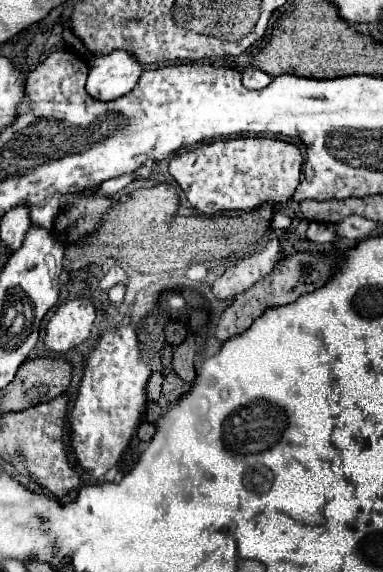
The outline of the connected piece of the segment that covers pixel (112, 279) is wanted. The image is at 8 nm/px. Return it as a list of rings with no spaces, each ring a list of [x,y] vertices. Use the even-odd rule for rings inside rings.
[[[113,266],[103,278],[101,278],[101,282],[99,282],[99,286],[101,286],[101,290],[111,290],[113,286],[117,286],[117,284],[123,284],[123,286],[127,286],[127,274],[125,274],[125,270],[121,268],[121,266]]]

